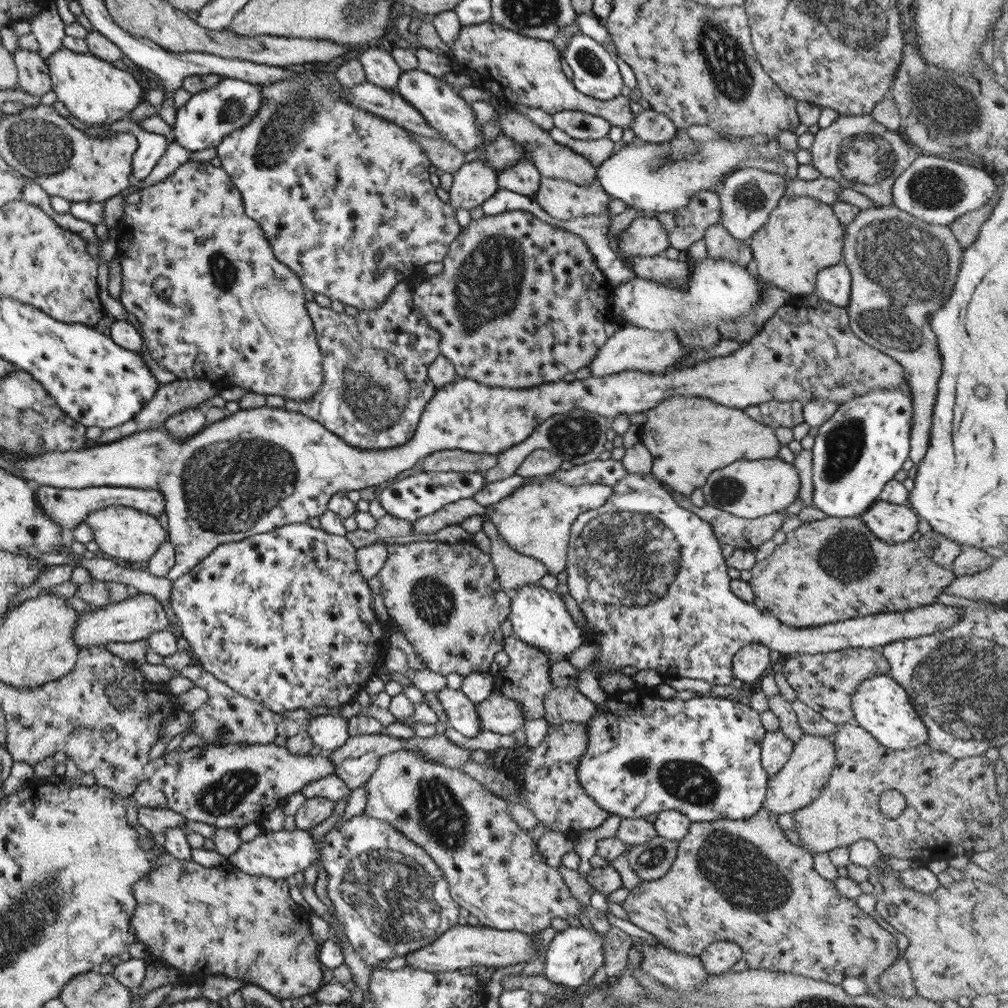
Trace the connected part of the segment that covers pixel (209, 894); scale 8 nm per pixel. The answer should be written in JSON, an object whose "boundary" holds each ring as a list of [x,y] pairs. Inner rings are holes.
{"boundary":[[[163,852],[156,869],[134,884],[132,894],[136,909],[130,923],[137,941],[147,945],[150,956],[158,962],[181,971],[179,983],[201,984],[202,978],[209,975],[244,979],[266,989],[279,1001],[314,995],[321,988],[319,944],[308,926],[306,910],[290,897],[286,879],[250,876],[229,867],[205,868]]]}

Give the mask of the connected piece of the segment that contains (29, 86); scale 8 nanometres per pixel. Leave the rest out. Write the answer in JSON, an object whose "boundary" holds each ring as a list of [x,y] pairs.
{"boundary":[[[17,49],[13,61],[17,66],[17,83],[28,94],[42,97],[53,90],[48,65],[38,53]]]}

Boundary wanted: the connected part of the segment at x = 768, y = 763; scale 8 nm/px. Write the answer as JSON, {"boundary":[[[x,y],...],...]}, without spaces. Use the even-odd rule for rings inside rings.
{"boundary":[[[777,730],[776,732],[766,731],[761,745],[761,765],[770,777],[782,770],[788,762],[795,742]]]}

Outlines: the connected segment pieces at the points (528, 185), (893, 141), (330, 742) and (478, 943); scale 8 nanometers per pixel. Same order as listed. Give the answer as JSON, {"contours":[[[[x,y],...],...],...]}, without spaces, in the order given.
{"contours":[[[[522,157],[513,167],[503,168],[497,174],[500,188],[518,192],[529,198],[534,198],[539,189],[542,177],[531,157]]],[[[840,115],[831,125],[814,134],[812,164],[822,177],[834,179],[841,188],[864,194],[879,207],[893,205],[892,186],[920,155],[898,131],[892,131],[876,122],[872,115]]],[[[338,714],[311,718],[305,729],[316,746],[316,752],[323,754],[340,748],[349,737],[347,719]]],[[[457,925],[442,934],[433,944],[406,954],[406,962],[407,966],[412,968],[434,973],[459,971],[461,968],[478,965],[497,970],[512,964],[526,964],[536,955],[539,954],[534,947],[534,934],[522,931],[502,931],[482,925]]]]}

